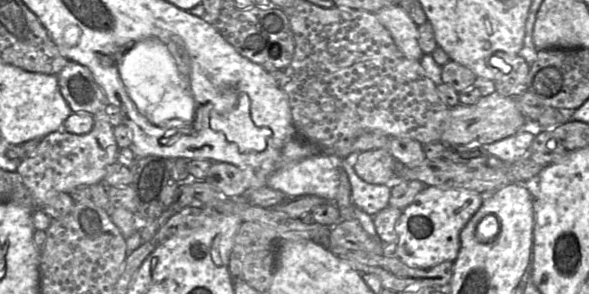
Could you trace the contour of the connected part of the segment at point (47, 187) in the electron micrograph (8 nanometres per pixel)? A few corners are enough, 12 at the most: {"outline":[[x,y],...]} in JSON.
{"outline":[[107,114],[43,137],[17,173],[35,209],[104,182],[119,147]]}

